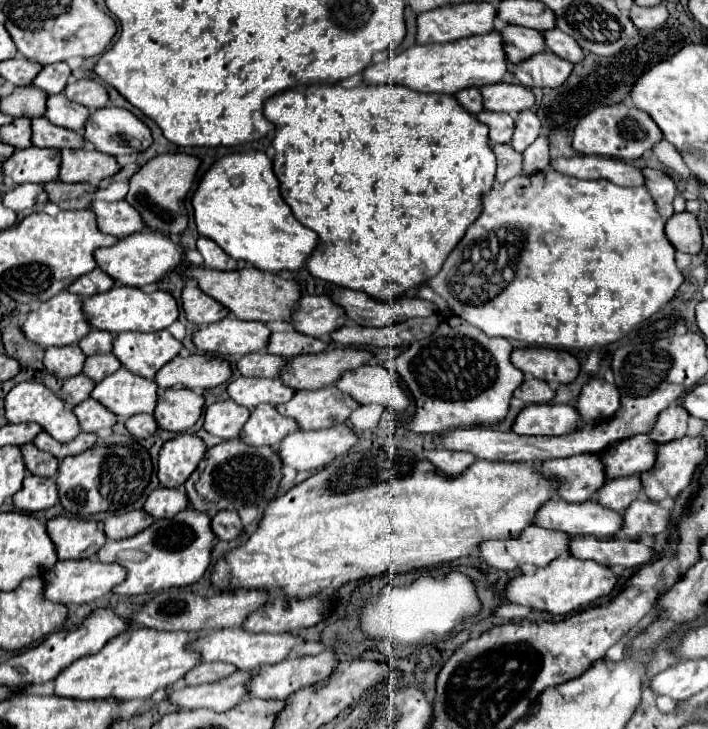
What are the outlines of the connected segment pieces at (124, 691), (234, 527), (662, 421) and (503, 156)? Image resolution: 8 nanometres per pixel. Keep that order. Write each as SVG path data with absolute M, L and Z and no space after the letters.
M129 628L111 638L97 654L89 654L67 666L55 678L55 696L73 700L107 700L115 698L119 704L149 698L155 690L165 688L183 678L195 664L197 654L187 650L193 634L159 632L149 628Z
M223 510L223 512L217 512L215 516L211 516L211 530L219 540L229 542L229 540L239 538L239 534L243 532L243 524L235 512Z
M675 402L673 406L669 406L659 414L653 430L649 432L649 438L655 444L665 444L665 442L683 438L687 432L687 418L689 414L685 412L685 408L679 402Z
M495 144L493 152L497 156L497 180L507 182L509 178L521 174L523 156L515 152L509 144Z

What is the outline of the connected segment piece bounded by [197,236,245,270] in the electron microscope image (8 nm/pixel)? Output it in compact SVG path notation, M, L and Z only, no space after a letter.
M201 236L197 240L197 250L203 256L205 268L213 268L213 270L239 270L239 268L245 266L243 260L227 258L227 254L221 248L217 248L217 244L209 242L209 238L205 238L205 236Z

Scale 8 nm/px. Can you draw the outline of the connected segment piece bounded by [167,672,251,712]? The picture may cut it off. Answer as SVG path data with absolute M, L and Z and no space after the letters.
M235 672L229 678L223 678L213 684L185 686L171 690L167 700L183 710L209 708L215 712L225 712L245 698L245 682L251 678L251 672Z

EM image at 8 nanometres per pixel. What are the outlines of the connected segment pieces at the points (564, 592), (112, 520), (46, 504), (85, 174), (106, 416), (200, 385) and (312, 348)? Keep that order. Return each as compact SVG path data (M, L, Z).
M567 556L567 558L553 560L545 568L537 568L537 572L533 576L519 574L519 576L511 578L505 584L505 598L513 604L527 606L535 612L547 612L553 616L557 616L557 614L563 616L563 614L575 612L579 606L595 602L597 598L609 596L609 592L615 588L615 582L617 582L617 578L611 572L611 568L601 566L597 562L577 560L573 556Z
M133 510L133 512L125 512L125 514L111 514L105 518L103 522L103 532L107 536L107 540L123 540L129 536L135 536L137 532L145 530L147 526L151 526L153 518L145 512L145 510Z
M27 474L23 480L23 488L13 496L13 506L21 512L41 512L57 504L59 492L55 478L37 478Z
M61 150L61 182L89 182L97 184L103 178L111 178L119 172L119 164L113 156L97 150Z
M87 398L85 402L77 404L73 408L73 414L77 416L83 432L97 432L101 428L111 428L117 422L115 414L105 410L105 406L101 406L93 398Z
M191 354L177 356L169 364L165 364L155 382L161 388L183 386L189 390L207 390L215 388L231 378L231 368L223 358L211 358L207 354Z
M285 330L285 332L271 334L265 352L289 358L289 356L299 356L299 354L323 352L325 346L327 344L323 344L317 338L311 338L311 336L305 336L305 334L297 334L293 330Z

